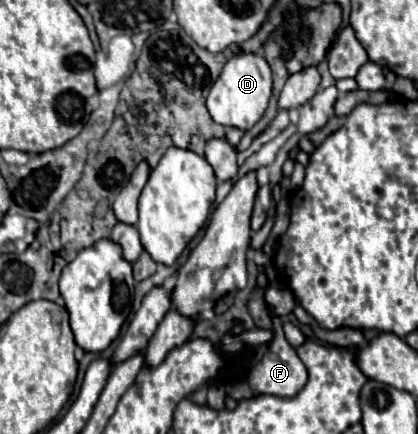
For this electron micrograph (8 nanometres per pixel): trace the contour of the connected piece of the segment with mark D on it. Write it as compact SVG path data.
M252 52L234 54L222 68L218 80L212 84L206 106L210 116L222 126L236 126L240 130L252 128L264 114L272 94L272 72L264 56Z

